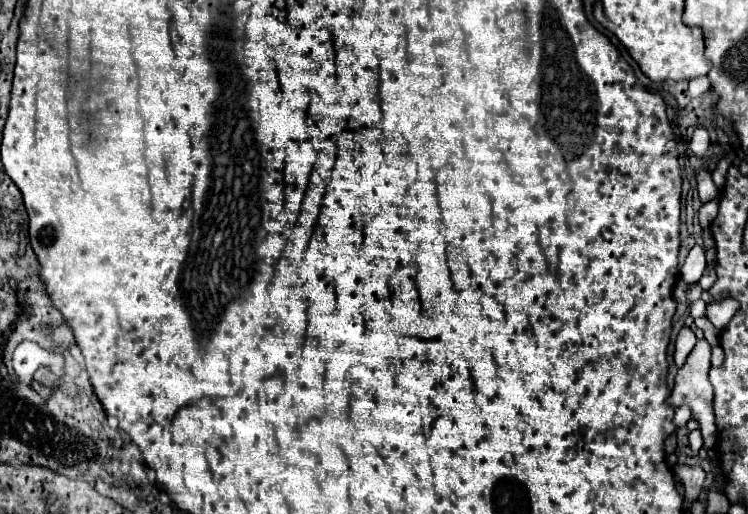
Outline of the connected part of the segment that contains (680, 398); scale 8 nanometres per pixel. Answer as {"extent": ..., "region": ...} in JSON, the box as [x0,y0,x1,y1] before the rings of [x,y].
{"extent":[668,338,716,450],"region":[[[700,338],[698,344],[694,346],[694,350],[690,352],[686,364],[678,370],[676,374],[676,384],[674,384],[674,390],[668,398],[668,402],[672,406],[682,406],[682,404],[688,404],[692,408],[692,418],[698,420],[700,424],[700,432],[702,432],[702,438],[704,438],[704,448],[706,450],[711,449],[716,443],[716,424],[714,408],[712,408],[712,402],[714,402],[714,394],[712,394],[712,384],[708,380],[708,370],[710,370],[710,344]]]}

